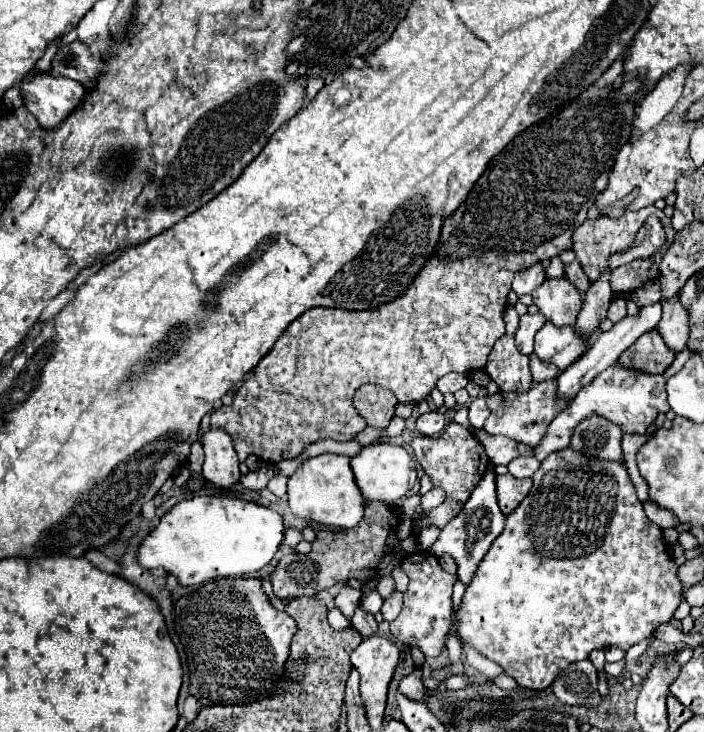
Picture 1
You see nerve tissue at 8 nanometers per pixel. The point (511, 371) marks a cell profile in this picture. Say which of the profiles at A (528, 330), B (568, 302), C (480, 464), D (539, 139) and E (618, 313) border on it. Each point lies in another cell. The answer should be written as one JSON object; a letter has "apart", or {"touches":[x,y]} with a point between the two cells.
{"A":{"touches":[517,348]},"B":"apart","C":"apart","D":{"touches":[491,350]},"E":"apart"}

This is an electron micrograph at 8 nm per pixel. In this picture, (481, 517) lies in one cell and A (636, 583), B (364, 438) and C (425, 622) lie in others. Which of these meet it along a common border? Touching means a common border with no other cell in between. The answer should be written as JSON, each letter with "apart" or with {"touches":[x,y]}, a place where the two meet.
{"A":{"touches":[487,550]},"B":"apart","C":{"touches":[433,553]}}

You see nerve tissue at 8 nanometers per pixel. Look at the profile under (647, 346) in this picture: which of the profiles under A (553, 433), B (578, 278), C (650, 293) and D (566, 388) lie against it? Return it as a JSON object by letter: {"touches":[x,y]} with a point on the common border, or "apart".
{"A":{"touches":[637,370]},"B":"apart","C":"apart","D":{"touches":[634,342]}}

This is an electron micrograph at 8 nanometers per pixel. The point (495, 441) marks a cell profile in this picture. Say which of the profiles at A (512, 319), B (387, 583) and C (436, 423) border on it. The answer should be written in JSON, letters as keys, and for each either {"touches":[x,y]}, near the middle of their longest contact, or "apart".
{"A":"apart","B":"apart","C":"apart"}

